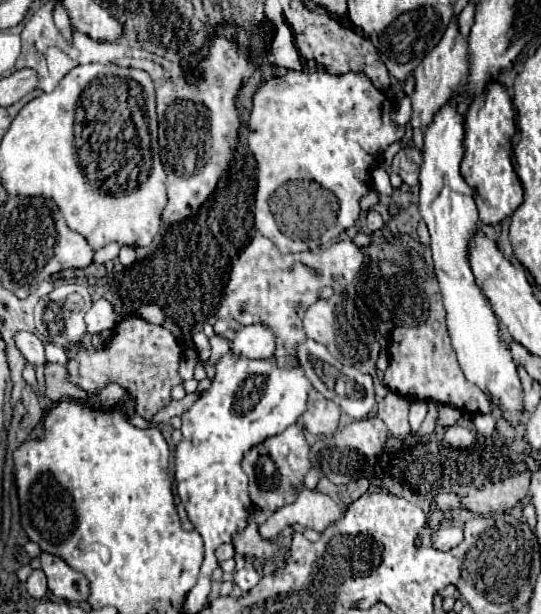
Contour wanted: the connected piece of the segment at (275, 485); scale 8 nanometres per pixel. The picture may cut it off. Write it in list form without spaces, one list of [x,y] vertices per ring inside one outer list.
[[[291,425],[283,433],[265,439],[261,445],[253,447],[243,459],[243,471],[249,475],[249,497],[257,509],[277,511],[297,499],[303,489],[303,477],[311,469],[309,443],[301,425]]]

